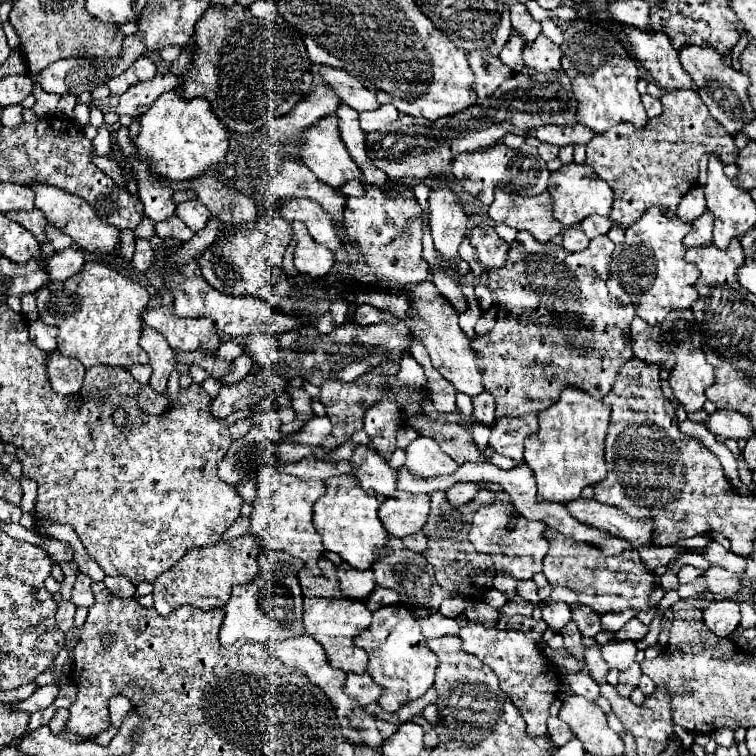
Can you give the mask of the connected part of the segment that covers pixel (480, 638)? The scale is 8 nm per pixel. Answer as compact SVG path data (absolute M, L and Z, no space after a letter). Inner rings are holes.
M469 620L465 622L465 626L461 626L459 638L463 640L465 652L475 654L483 664L487 664L497 674L501 690L511 698L511 702L523 714L527 722L527 734L547 736L549 706L557 698L559 678L553 666L539 654L537 643L529 640L523 632L489 628L481 622L469 622Z

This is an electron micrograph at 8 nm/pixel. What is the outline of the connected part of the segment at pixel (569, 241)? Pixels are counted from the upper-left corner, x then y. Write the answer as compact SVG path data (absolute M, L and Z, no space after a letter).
M571 226L563 232L563 248L567 252L581 252L589 246L589 238L583 234L579 226Z

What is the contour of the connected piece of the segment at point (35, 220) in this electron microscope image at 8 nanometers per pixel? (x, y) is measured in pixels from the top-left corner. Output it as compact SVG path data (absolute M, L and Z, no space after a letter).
M31 210L31 212L9 212L7 218L11 218L13 222L21 224L23 228L27 228L31 234L35 234L35 238L43 244L47 242L47 234L45 234L45 214L41 210Z

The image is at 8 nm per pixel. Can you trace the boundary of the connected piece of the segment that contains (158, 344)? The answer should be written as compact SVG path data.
M143 326L143 336L141 336L139 344L149 354L149 364L153 368L149 386L155 390L155 394L161 396L165 392L165 384L167 384L171 370L178 370L181 374L189 372L187 365L180 365L175 362L173 350L169 348L167 340L161 334L157 334L153 328Z

